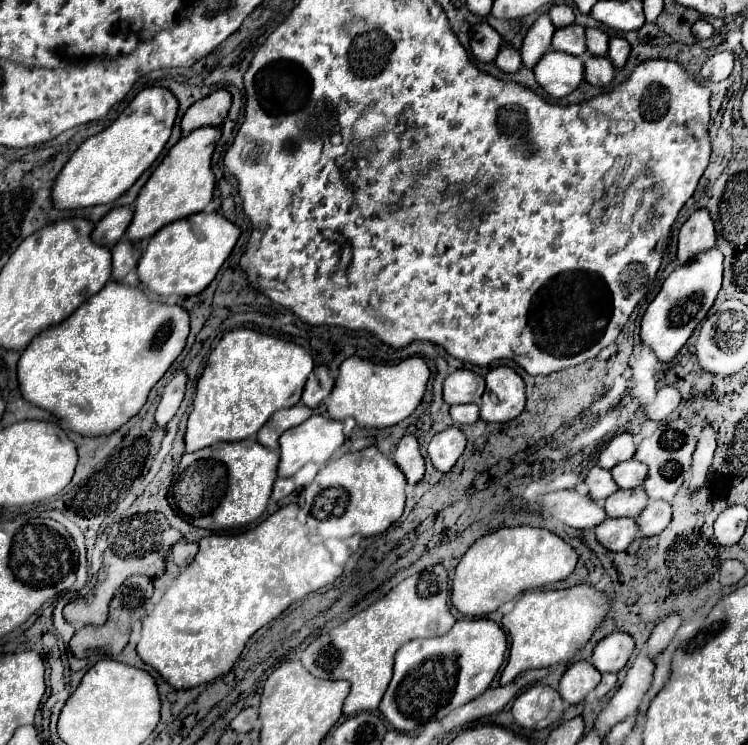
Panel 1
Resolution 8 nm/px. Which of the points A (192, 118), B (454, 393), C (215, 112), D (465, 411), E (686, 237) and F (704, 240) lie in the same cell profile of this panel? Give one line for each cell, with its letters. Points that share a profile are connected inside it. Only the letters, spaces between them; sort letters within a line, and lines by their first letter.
A C
B
D
E F

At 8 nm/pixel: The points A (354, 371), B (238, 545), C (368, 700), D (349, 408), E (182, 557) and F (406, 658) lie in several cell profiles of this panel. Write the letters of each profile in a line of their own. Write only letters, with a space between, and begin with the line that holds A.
A D
B
C
E
F

